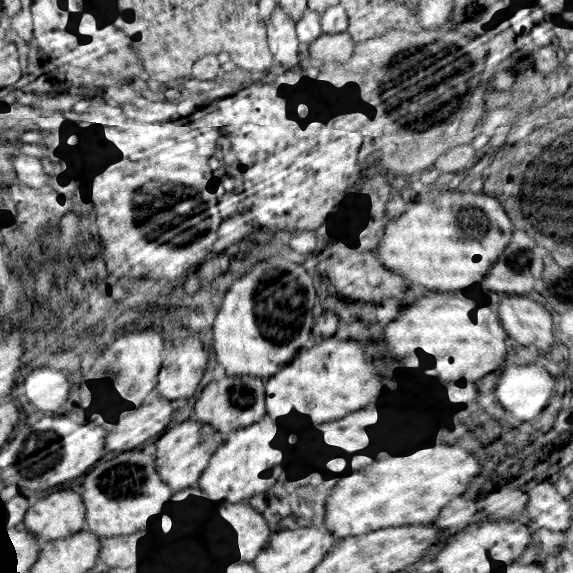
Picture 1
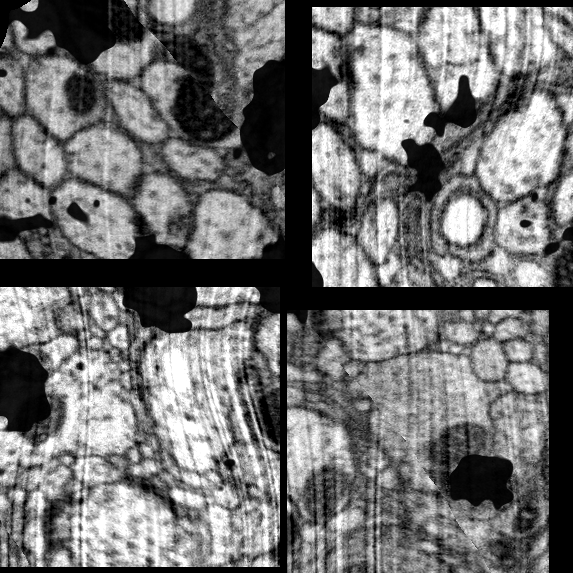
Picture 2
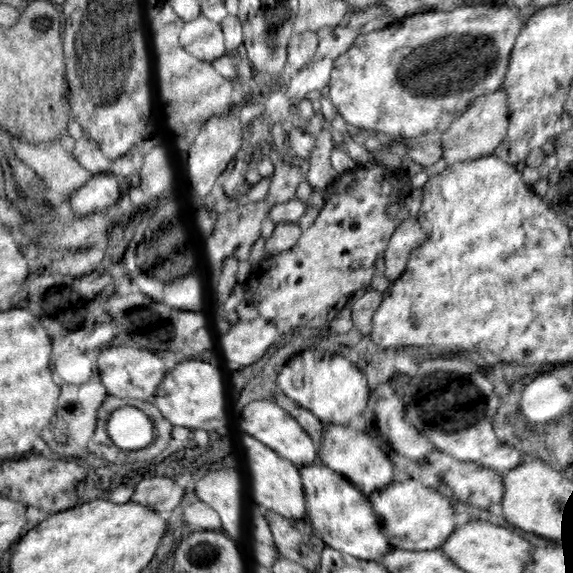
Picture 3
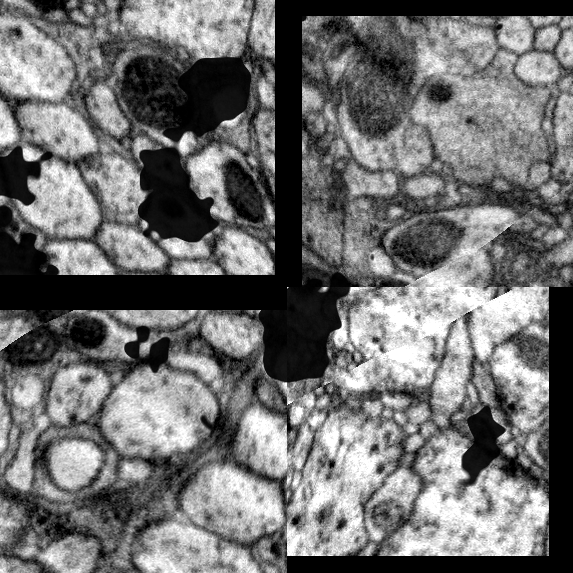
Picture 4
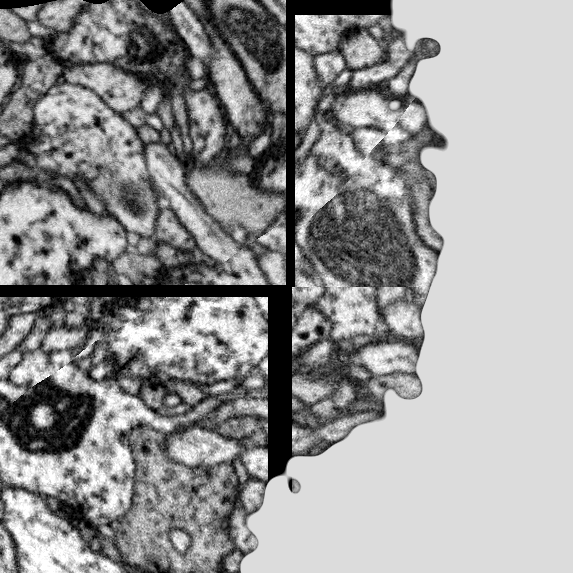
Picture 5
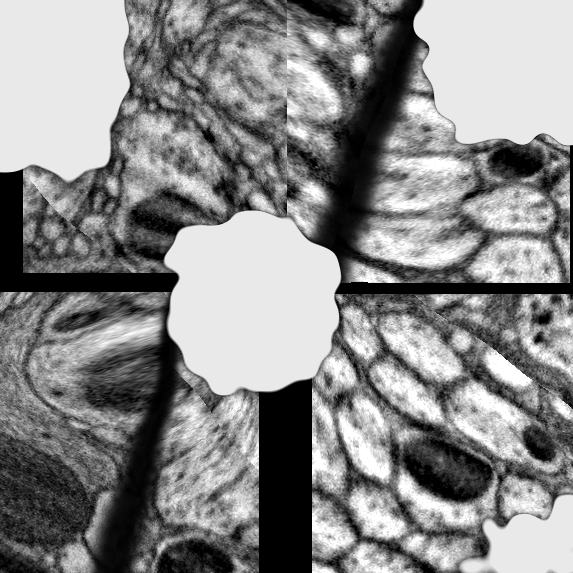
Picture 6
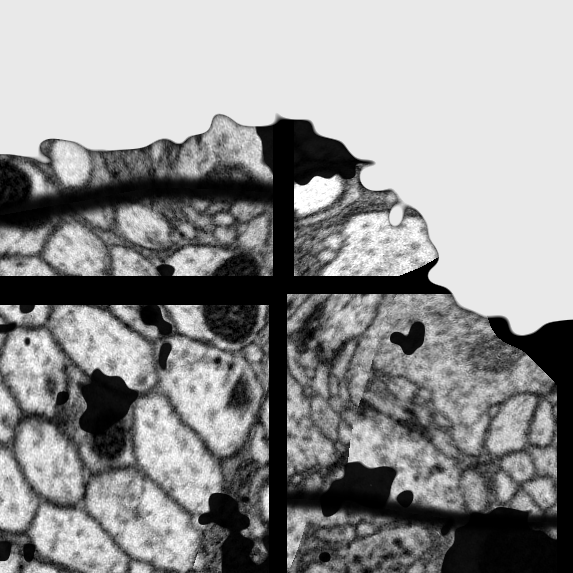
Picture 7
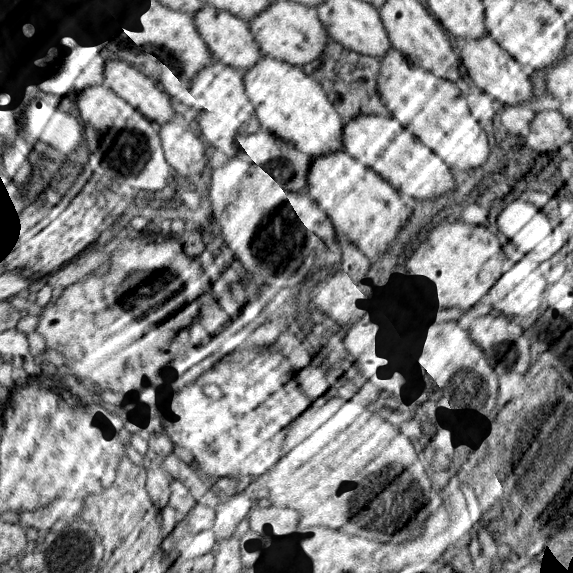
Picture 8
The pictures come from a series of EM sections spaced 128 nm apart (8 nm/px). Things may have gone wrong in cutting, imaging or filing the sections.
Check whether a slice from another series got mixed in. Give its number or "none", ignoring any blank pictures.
5

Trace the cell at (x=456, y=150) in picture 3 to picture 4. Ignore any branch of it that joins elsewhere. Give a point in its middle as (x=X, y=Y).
(x=447, y=392)

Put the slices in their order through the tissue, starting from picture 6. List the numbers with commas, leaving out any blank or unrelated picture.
6, 7, 1, 8, 2, 4, 3

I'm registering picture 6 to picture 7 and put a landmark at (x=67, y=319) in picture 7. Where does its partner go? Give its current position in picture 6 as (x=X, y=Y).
(x=343, y=481)

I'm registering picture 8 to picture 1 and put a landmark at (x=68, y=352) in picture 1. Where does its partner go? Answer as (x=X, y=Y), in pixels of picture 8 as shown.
(x=84, y=171)

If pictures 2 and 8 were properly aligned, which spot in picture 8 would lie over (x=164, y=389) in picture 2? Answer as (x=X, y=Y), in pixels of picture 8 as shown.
(x=71, y=415)

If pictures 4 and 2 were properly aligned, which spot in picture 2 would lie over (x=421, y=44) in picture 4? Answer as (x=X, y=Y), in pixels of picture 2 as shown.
(x=521, y=461)

